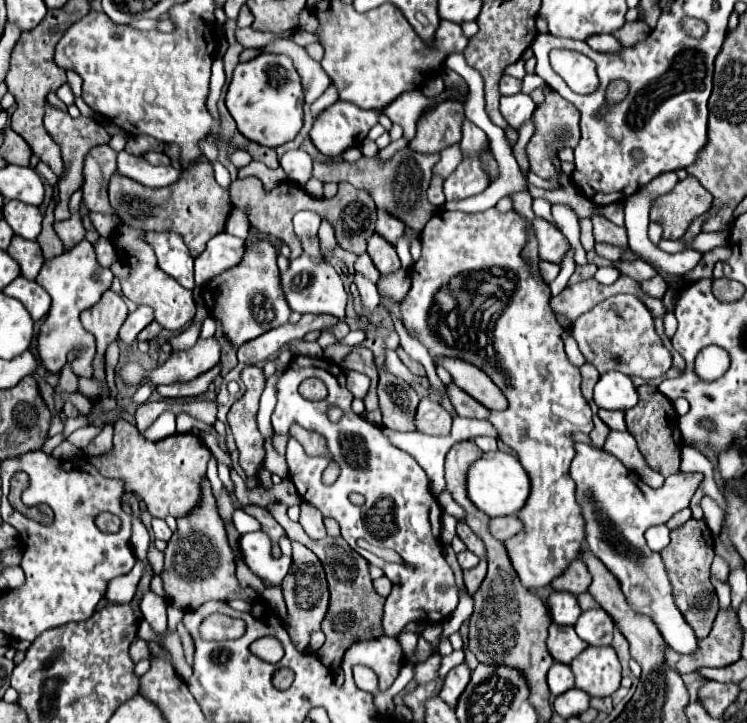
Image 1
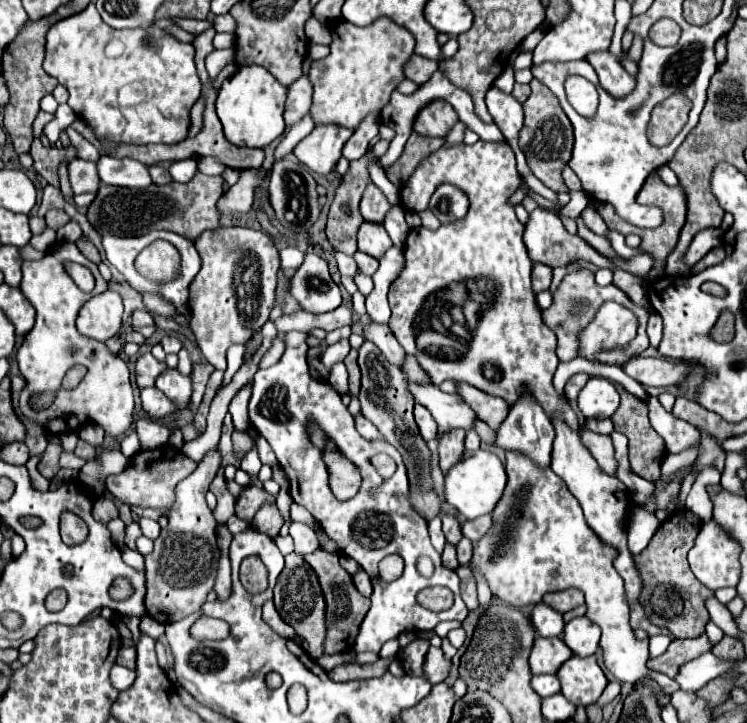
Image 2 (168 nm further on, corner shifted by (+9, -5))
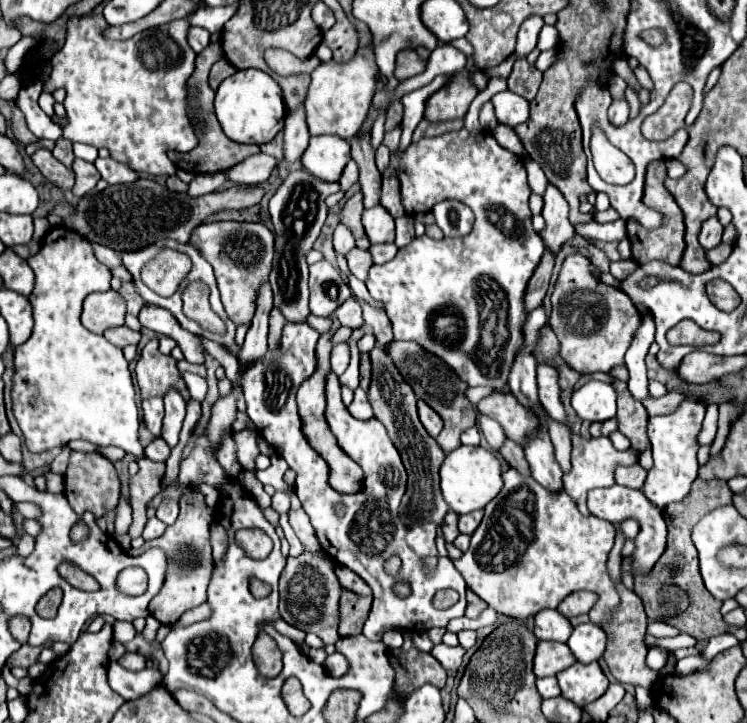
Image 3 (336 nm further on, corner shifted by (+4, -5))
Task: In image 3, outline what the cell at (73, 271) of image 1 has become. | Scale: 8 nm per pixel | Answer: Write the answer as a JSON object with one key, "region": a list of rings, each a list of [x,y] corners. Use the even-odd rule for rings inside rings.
{"region":[[[65,226],[51,228],[43,238],[41,250],[27,262],[35,272],[35,288],[29,296],[35,326],[31,338],[15,350],[15,376],[11,390],[13,414],[23,430],[27,448],[31,452],[45,452],[81,438],[97,446],[119,446],[137,458],[144,456],[144,447],[137,437],[139,410],[135,404],[135,386],[129,362],[125,360],[121,348],[113,346],[103,336],[89,332],[79,320],[85,296],[91,292],[107,292],[111,288],[109,268],[95,258],[87,238]]]}

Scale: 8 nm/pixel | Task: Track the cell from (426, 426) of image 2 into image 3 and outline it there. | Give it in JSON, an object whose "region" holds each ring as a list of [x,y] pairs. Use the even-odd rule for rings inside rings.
{"region":[[[421,400],[417,402],[417,408],[419,408],[419,418],[421,418],[425,430],[427,430],[433,438],[437,438],[437,434],[443,430],[443,420],[441,420],[441,416],[439,416],[433,408],[429,408],[425,402],[421,402]]]}

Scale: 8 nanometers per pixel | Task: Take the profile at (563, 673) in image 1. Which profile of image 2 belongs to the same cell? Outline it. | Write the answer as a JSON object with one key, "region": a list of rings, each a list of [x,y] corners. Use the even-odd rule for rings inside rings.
{"region":[[[542,674],[542,676],[532,676],[532,688],[540,698],[552,696],[560,692],[560,680],[554,674]]]}

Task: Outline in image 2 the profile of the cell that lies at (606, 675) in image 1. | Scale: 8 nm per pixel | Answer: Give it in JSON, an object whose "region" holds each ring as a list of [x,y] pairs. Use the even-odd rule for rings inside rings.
{"region":[[[572,656],[560,666],[556,676],[562,684],[562,694],[576,706],[594,704],[608,684],[602,668],[596,662],[596,656]]]}

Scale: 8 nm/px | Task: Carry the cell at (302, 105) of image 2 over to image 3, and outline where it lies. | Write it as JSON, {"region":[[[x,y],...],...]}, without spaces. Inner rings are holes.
{"region":[[[297,108],[287,116],[285,122],[285,160],[299,160],[309,142],[309,130],[305,122],[305,108]]]}

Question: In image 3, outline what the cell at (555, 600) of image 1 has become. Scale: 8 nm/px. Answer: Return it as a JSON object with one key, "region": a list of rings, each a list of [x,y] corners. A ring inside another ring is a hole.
{"region":[[[541,610],[535,614],[535,636],[539,640],[567,642],[573,626],[557,610]]]}

